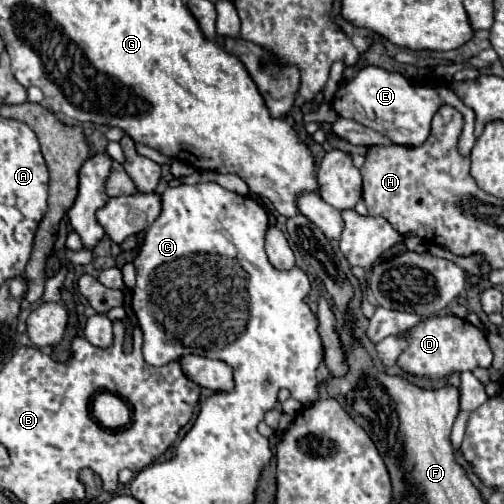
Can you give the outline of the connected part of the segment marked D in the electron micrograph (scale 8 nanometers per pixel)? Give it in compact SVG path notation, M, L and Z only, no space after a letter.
M438 315L420 321L416 327L410 327L408 331L398 333L398 337L408 339L408 347L400 353L398 365L404 373L414 377L424 377L430 381L444 379L452 373L472 371L476 367L492 369L492 351L486 341L486 335L476 329L466 319L454 317L454 315Z

